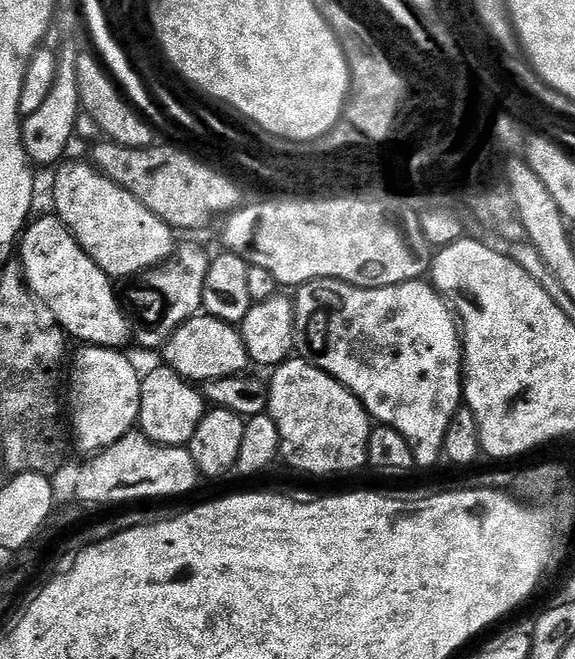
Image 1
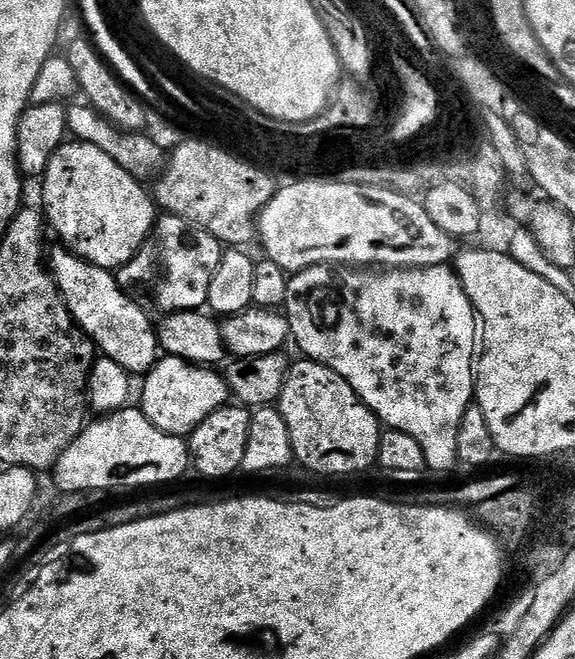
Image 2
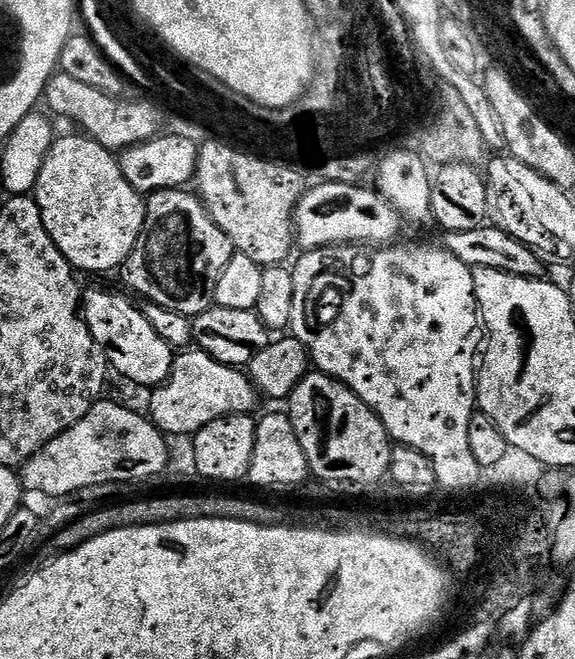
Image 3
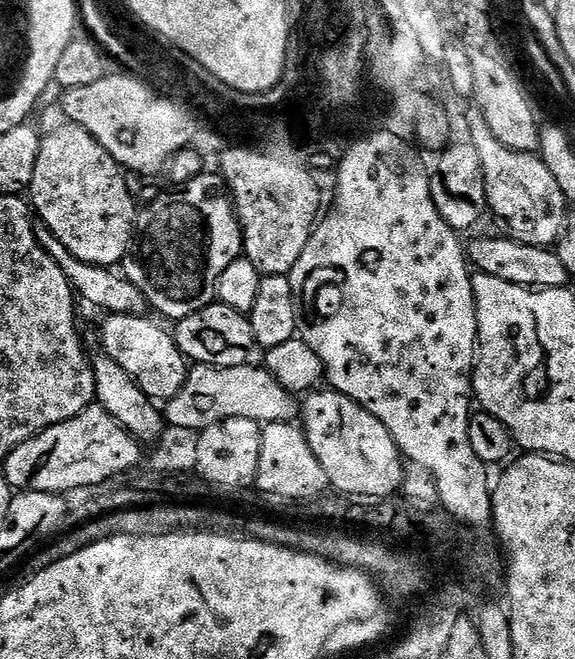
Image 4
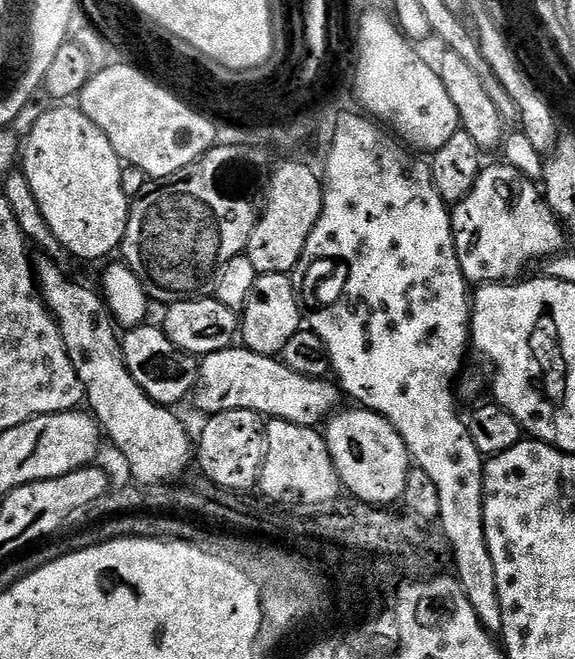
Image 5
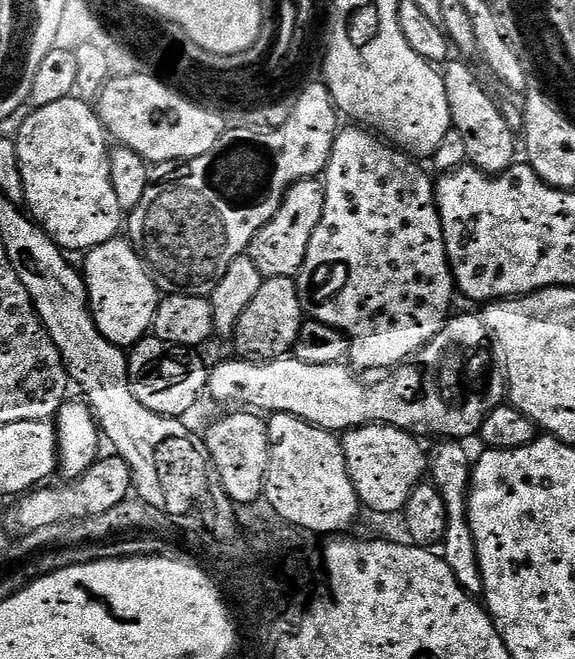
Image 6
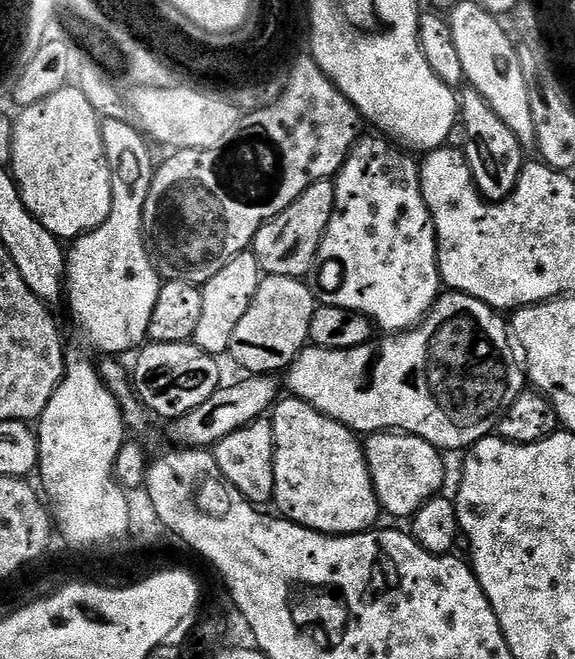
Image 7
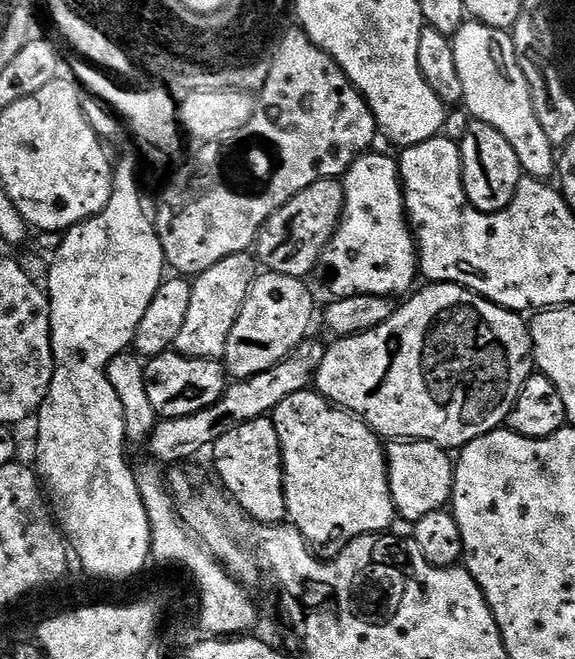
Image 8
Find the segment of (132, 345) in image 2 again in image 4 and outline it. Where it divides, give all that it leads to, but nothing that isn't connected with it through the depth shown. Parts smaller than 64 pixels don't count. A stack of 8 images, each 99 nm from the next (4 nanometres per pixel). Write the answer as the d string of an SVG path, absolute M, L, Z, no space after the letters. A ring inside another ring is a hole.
M126 313L108 314L103 317L100 340L104 343L103 355L109 356L153 402L167 402L182 390L188 377L189 361L180 353L173 340L173 333L159 328L154 321L145 316L129 316Z

